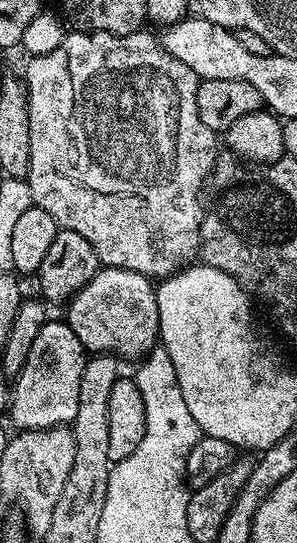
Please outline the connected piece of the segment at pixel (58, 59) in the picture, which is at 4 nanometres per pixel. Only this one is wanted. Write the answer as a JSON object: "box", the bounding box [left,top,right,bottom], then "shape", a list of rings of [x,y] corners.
{"box":[24,29,216,281],"shape":[[[139,29],[127,35],[71,30],[63,34],[60,45],[56,45],[52,53],[35,55],[29,62],[24,82],[28,97],[28,141],[32,145],[28,182],[33,206],[50,213],[61,230],[80,233],[80,237],[84,237],[84,241],[88,241],[92,249],[96,249],[102,267],[132,269],[142,275],[149,275],[151,280],[161,281],[166,276],[191,266],[200,255],[204,188],[210,172],[214,169],[216,158],[216,132],[208,129],[204,121],[200,121],[200,112],[196,109],[196,93],[200,82],[197,73],[188,69],[184,61],[176,61],[176,57],[172,57],[172,53],[163,49],[161,42],[155,36],[153,39],[146,29]]]}

